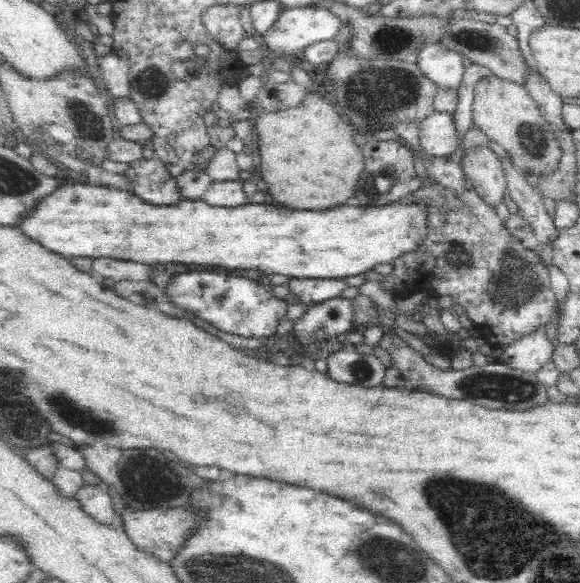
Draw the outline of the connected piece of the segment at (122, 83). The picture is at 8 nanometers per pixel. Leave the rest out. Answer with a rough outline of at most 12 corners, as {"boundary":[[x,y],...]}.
{"boundary":[[115,52],[96,57],[108,96],[127,97],[127,62]]}

